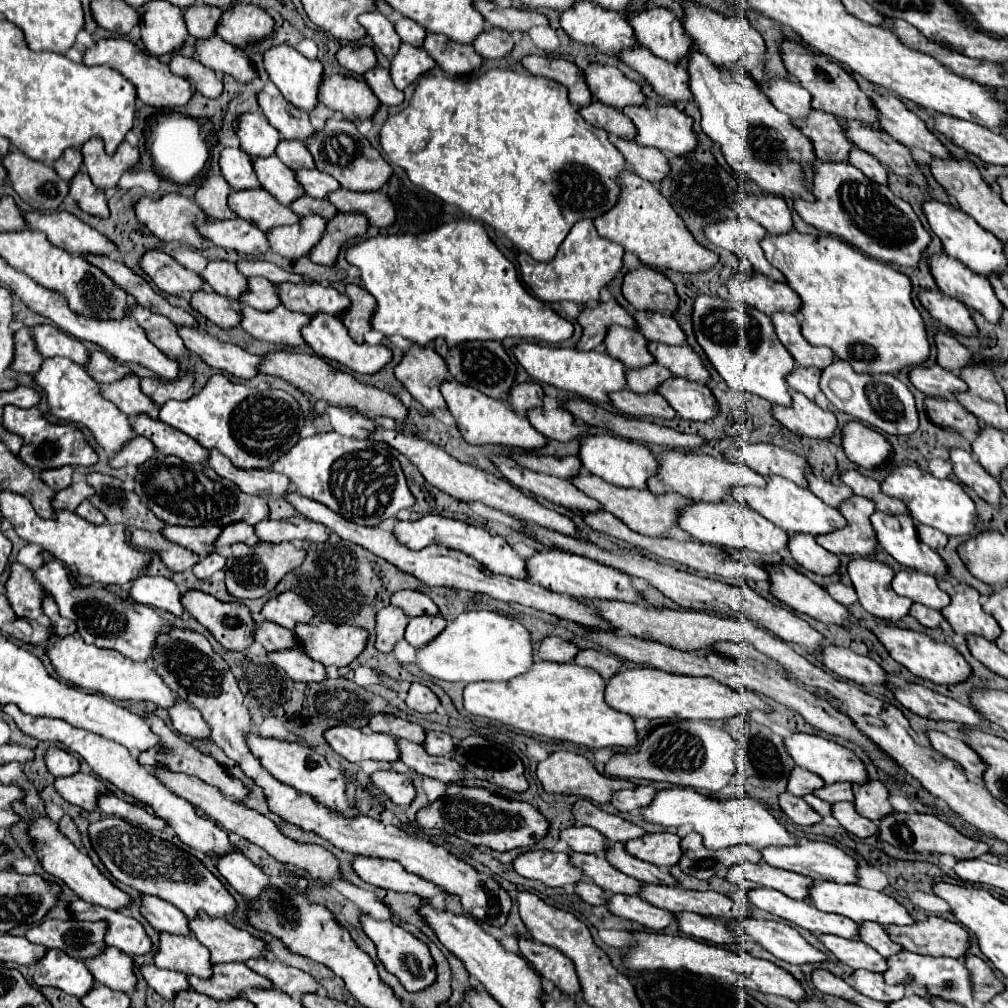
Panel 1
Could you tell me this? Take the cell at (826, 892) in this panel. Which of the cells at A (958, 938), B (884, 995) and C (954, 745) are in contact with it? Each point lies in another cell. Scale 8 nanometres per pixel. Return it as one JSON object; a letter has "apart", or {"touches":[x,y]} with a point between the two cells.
{"A":{"touches":[899,924]},"B":"apart","C":"apart"}

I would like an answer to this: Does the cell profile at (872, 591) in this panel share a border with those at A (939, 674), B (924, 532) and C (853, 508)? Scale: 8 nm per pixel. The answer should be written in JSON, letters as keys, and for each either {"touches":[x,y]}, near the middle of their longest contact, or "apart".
{"A":{"touches":[887,623]},"B":"apart","C":{"touches":[861,556]}}

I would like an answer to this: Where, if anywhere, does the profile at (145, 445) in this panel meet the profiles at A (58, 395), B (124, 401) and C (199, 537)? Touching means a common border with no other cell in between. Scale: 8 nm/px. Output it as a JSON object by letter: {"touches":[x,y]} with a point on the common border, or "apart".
{"A":{"touches":[123,444]},"B":"apart","C":"apart"}

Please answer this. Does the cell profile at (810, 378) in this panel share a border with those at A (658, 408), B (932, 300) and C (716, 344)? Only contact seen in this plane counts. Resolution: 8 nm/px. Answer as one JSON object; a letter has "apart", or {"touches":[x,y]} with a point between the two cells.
{"A":"apart","B":"apart","C":{"touches":[787,379]}}

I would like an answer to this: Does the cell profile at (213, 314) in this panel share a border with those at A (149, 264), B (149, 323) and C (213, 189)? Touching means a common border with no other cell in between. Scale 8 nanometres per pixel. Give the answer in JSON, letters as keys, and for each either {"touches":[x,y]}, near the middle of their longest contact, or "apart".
{"A":{"touches":[198,290]},"B":"apart","C":"apart"}

